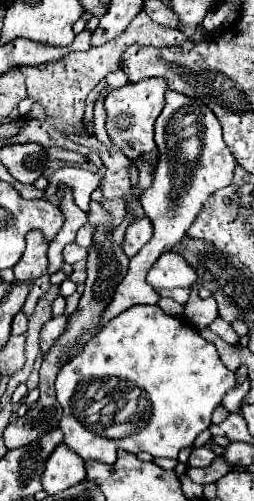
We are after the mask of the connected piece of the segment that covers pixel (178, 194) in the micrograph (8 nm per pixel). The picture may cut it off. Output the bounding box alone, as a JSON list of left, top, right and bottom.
[99,89,237,329]

